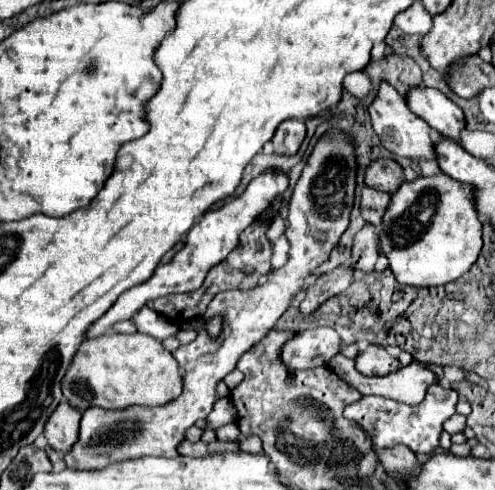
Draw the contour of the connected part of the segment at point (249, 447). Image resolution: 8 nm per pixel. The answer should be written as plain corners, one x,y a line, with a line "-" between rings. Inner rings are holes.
239,436
237,444
245,452
251,452
251,454
259,454
261,452
261,440
257,436

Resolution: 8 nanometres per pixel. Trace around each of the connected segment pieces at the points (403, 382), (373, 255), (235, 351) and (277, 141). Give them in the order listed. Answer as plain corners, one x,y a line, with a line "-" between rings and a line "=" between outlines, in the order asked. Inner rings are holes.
337,354
337,356
329,362
329,368
331,368
337,376
341,376
347,384
351,384
353,388
357,388
363,396
377,394
377,396
385,396
385,398
391,398
391,400
397,400
397,402
403,402
403,404
411,404
411,406
417,406
417,404
425,398
427,388
437,382
435,374
433,374
427,366
423,366
423,364
419,364
419,362
411,362
409,366
403,366
403,368
399,368
397,372
391,372
391,374
387,374
387,376
371,376
371,378
369,378
369,376
363,376
361,372
355,370
353,360
345,358
343,354
=
365,224
365,228
355,234
355,240
351,246
351,268
361,270
363,274
369,274
377,258
379,258
377,236
373,232
373,226
=
331,130
325,138
319,140
313,154
309,156
303,174
293,190
287,214
287,230
289,238
289,262
277,270
269,280
261,286
255,286
249,292
227,290
217,294
211,302
203,320
211,320
213,316
223,318
223,330
217,340
213,340
205,328
199,332
197,340
187,346
179,346
173,356
177,358
183,370
183,394
159,408
127,408
127,410
103,410
89,408
81,418
79,440
73,450
65,456
67,468
73,470
99,470
111,462
141,458
147,454
153,456
177,456
177,446
185,440
185,430
193,426
199,418
205,418
215,404
215,386
223,380
243,352
247,352
253,344
257,344
269,328
281,318
281,314
289,308
293,296
301,290
303,278
309,276
321,262
329,258
329,252
337,246
341,234
349,226
349,214
353,208
355,196
355,154
349,140
=
285,120
279,124
275,136
273,136
273,146
277,156
293,156
301,142
305,138
305,124
301,120

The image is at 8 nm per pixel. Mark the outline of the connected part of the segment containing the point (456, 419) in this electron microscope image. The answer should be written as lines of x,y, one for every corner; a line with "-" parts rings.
453,414
449,420
443,422
443,430
449,434
463,432
463,428
465,428
465,416
461,416
461,414

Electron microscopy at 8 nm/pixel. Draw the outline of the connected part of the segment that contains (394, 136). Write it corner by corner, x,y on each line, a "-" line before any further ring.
381,82
377,98
369,106
369,114
371,114
371,124
373,124
381,144
389,152
403,156
403,158
409,158
409,160
437,160
437,156
435,156
435,134
431,134
431,128
425,124
425,120
421,120
419,116
415,116
407,108
405,98
399,96
397,90
393,86
389,86
387,82

